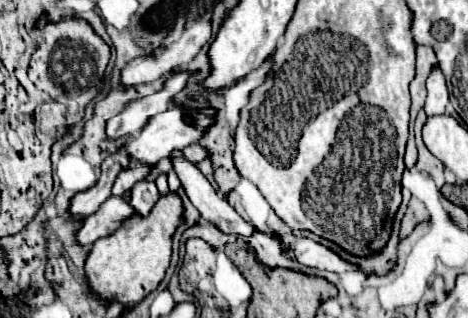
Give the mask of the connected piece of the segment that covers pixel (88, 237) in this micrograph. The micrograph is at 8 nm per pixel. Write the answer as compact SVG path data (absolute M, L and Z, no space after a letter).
M111 196L95 214L83 220L79 230L75 232L75 240L79 246L83 246L83 250L89 250L89 246L97 238L111 234L113 230L117 230L117 226L121 226L121 222L125 222L125 218L131 216L133 216L133 208L123 198Z

